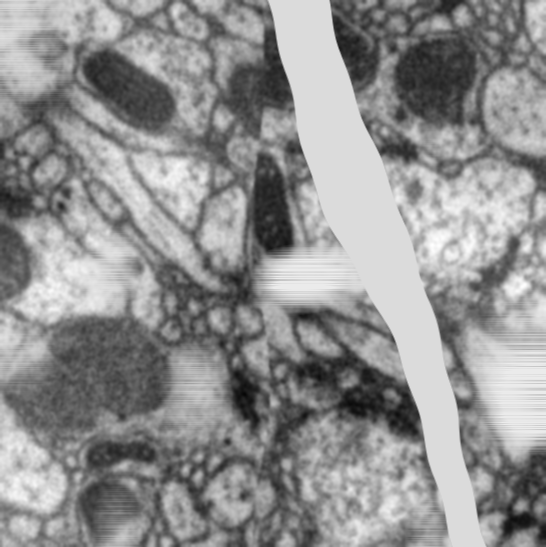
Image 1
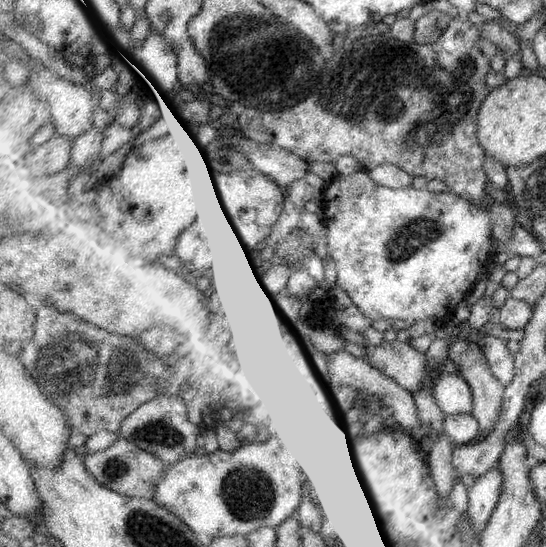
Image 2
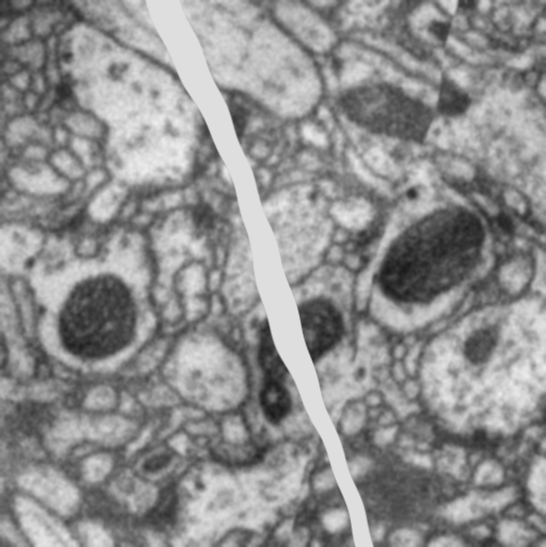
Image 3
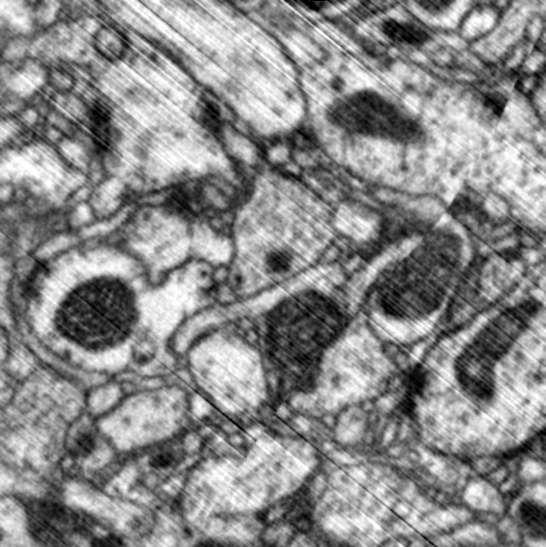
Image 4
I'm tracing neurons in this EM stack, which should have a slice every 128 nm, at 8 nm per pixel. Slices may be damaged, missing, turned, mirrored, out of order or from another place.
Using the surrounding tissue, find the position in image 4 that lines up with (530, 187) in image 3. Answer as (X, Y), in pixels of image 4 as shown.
(518, 197)

